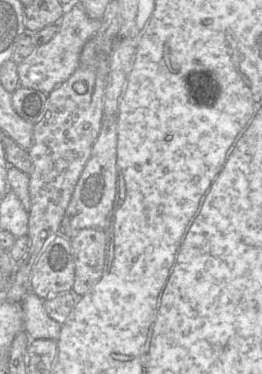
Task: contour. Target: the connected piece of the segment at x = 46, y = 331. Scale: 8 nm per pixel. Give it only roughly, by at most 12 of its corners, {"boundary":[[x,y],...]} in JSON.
{"boundary":[[31,291],[22,302],[30,340],[59,339],[62,325]]}

